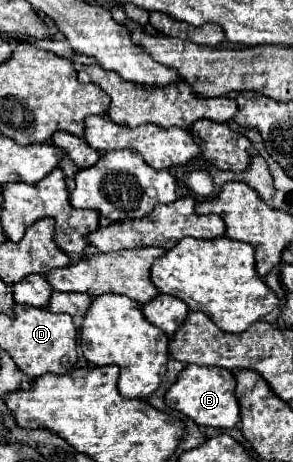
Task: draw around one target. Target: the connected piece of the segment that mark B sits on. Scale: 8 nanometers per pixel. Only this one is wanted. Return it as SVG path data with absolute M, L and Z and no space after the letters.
M186 365L178 375L176 383L166 393L166 405L190 417L196 425L204 427L220 427L230 429L236 427L240 421L240 405L234 395L236 377L228 369L220 367L200 367L200 365Z

